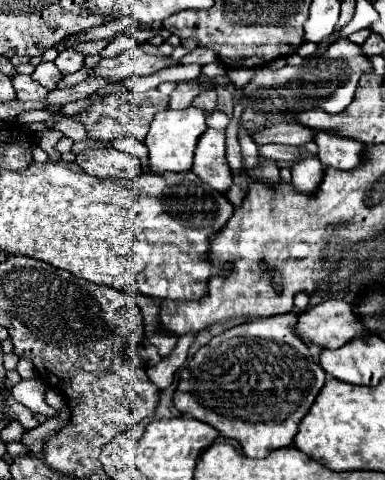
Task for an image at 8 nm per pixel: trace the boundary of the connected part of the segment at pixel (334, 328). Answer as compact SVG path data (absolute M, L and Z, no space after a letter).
M326 300L310 310L298 310L294 332L302 342L310 342L320 350L340 348L350 338L362 334L362 326L350 308L348 302Z

